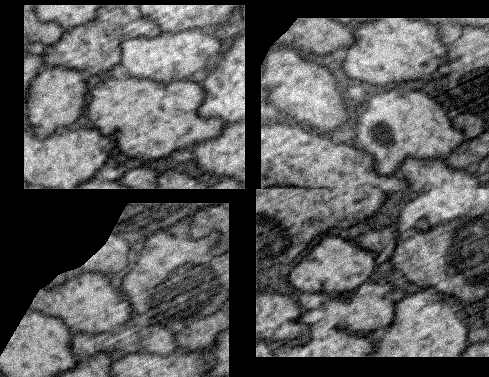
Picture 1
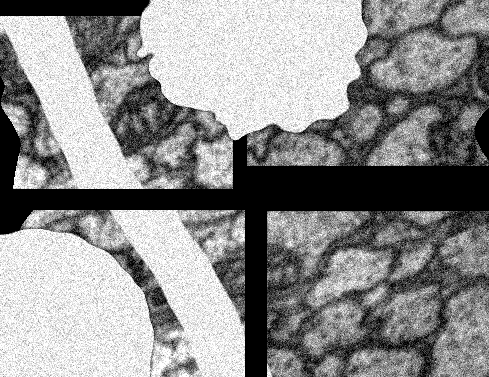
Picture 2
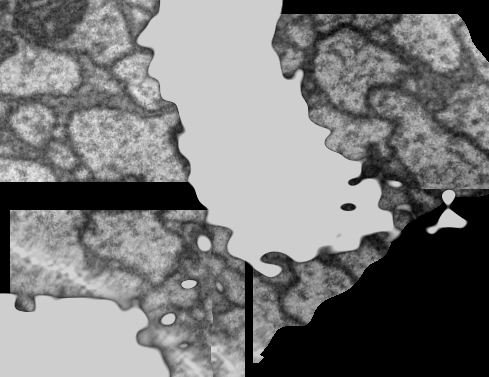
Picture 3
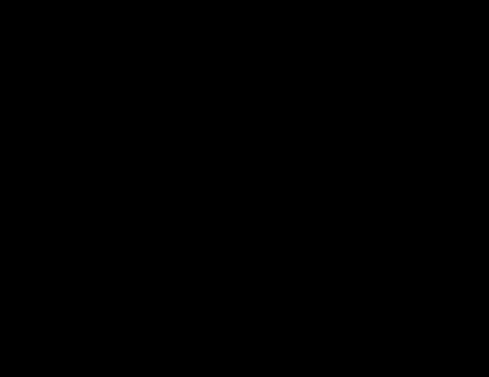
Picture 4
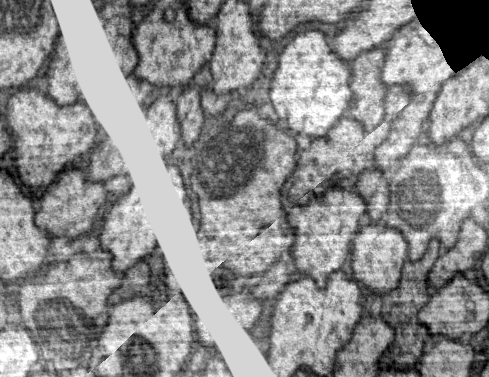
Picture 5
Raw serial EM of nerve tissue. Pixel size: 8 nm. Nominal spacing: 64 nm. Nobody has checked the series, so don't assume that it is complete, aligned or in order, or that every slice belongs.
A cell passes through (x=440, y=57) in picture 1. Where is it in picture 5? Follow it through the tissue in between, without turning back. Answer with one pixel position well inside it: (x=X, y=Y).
(x=309, y=92)

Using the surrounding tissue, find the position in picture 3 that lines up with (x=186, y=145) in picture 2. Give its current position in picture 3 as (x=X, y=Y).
(x=175, y=293)

